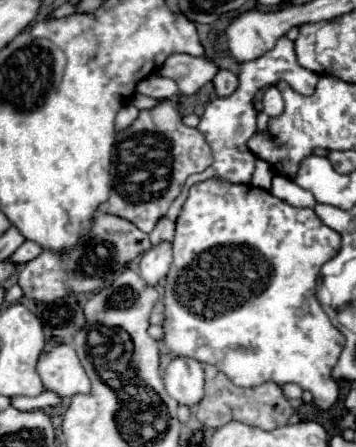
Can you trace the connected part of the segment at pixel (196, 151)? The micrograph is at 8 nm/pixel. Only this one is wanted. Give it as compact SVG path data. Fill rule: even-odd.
M166 99L152 109L140 111L130 127L116 133L114 187L110 199L98 207L102 213L118 215L150 233L178 197L186 177L204 171L212 163L210 145L206 145L198 129L184 125L182 117L178 101Z

